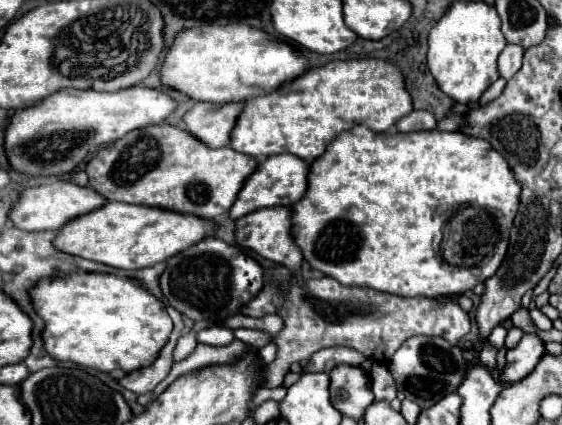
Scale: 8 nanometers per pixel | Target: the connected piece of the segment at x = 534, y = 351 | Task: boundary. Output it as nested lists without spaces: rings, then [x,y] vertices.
[[[525,332],[521,342],[513,350],[507,350],[507,366],[499,378],[501,384],[519,382],[521,378],[533,372],[533,368],[543,356],[545,356],[545,342],[537,334]]]

